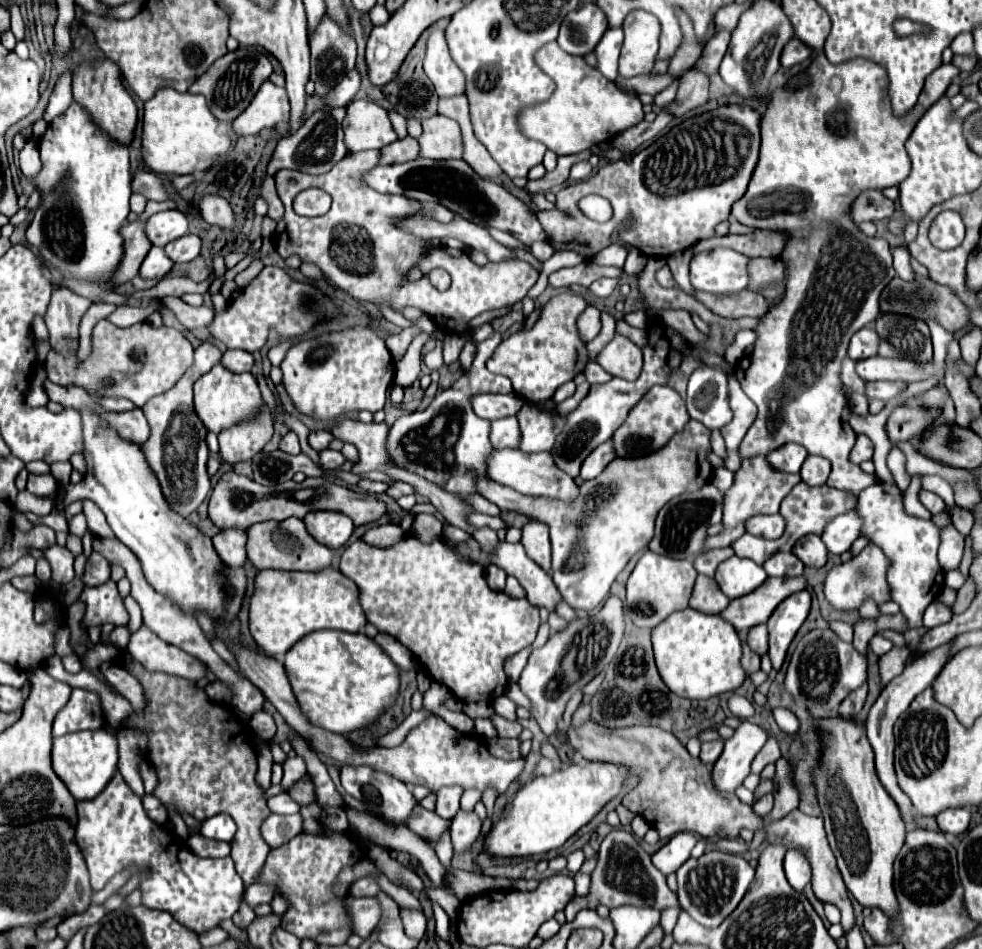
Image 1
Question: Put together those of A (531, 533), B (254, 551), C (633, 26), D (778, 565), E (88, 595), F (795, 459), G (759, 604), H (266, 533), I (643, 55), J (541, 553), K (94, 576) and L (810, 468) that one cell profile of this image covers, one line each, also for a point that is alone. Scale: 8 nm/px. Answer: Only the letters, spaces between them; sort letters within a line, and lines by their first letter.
A J
B H
C I
D
E
F
G
K
L

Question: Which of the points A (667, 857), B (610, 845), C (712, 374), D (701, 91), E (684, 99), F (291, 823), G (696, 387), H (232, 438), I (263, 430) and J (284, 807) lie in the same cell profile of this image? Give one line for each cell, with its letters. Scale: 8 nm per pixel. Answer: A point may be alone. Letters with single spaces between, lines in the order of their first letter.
A
B
C G
D E
F
H I
J

